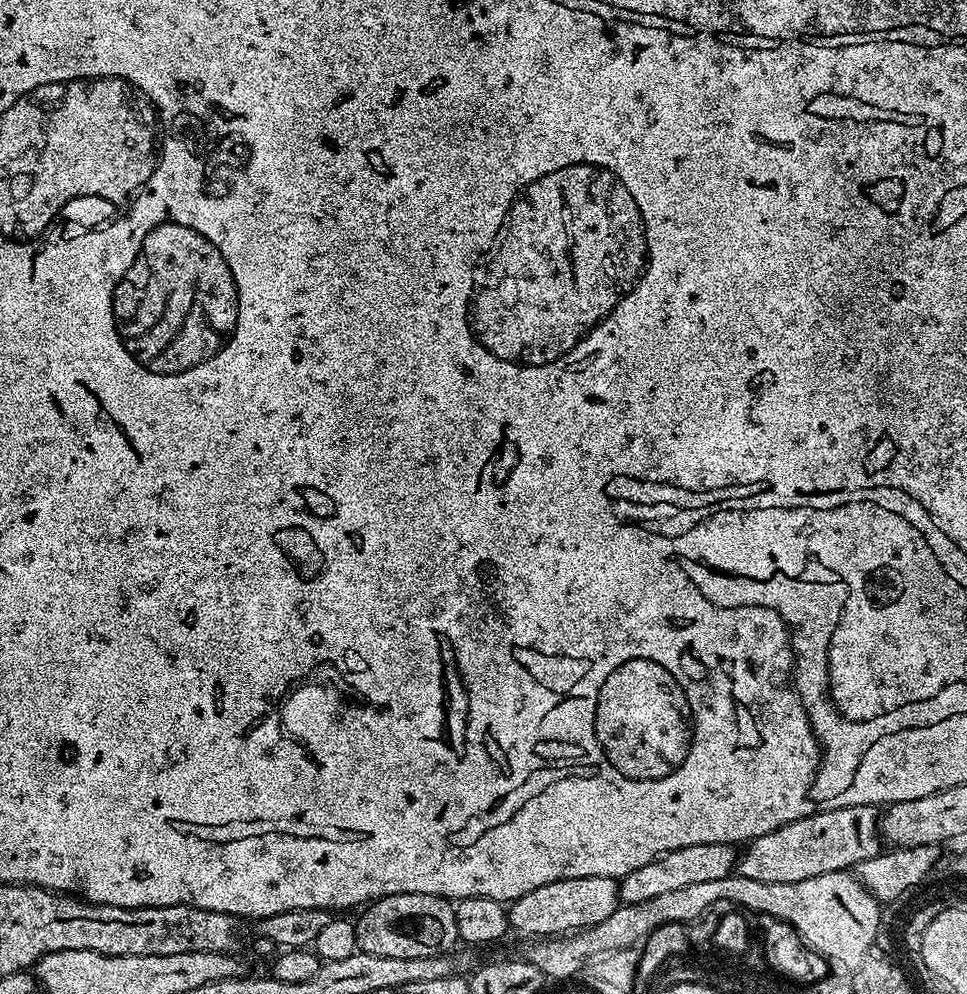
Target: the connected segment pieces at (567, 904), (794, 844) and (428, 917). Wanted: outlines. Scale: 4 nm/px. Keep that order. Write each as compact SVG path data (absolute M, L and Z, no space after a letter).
M591 875L590 878L560 879L536 887L509 905L509 925L534 938L548 938L592 928L610 918L619 908L619 881L612 876Z
M875 804L846 806L838 810L815 812L812 816L798 818L778 826L770 834L747 841L745 852L738 856L739 875L754 878L754 882L806 882L818 874L846 872L857 864L880 855L882 833L881 813Z
M413 892L383 896L380 900L373 900L360 914L360 917L355 917L354 923L358 934L358 946L360 951L366 954L378 954L382 958L426 958L442 956L453 951L458 944L456 909L442 896Z

